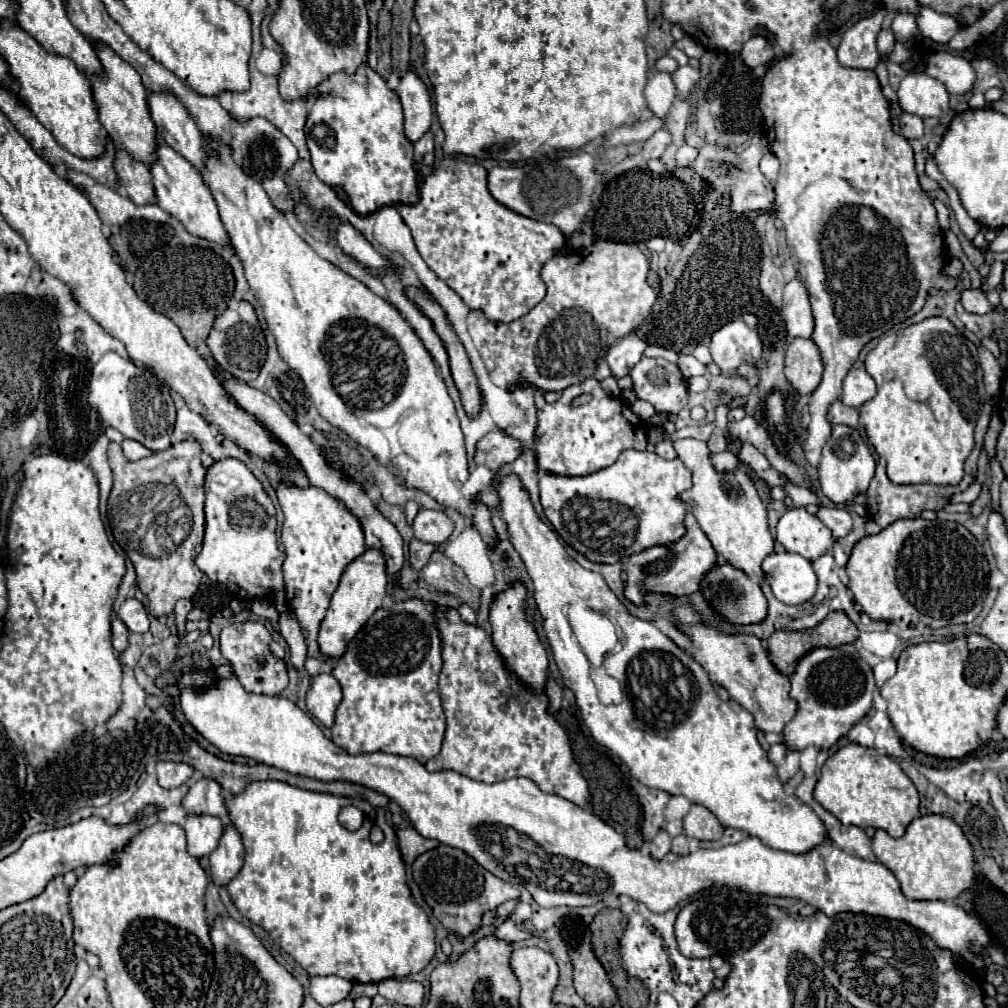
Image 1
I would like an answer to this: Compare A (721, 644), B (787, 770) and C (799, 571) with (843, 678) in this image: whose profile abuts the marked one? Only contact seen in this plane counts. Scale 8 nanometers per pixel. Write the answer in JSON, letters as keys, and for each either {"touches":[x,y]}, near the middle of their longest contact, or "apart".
{"A":{"touches":[794,700]},"B":{"touches":[789,748]},"C":"apart"}

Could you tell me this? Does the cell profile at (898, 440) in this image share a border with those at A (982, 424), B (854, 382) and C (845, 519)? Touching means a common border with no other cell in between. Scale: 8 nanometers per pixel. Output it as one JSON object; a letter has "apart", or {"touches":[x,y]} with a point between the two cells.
{"A":{"touches":[939,484]},"B":{"touches":[875,386]},"C":"apart"}

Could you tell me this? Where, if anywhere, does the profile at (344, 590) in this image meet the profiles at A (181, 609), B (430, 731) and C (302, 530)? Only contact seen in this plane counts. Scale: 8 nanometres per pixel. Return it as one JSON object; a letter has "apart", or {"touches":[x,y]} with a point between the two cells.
{"A":"apart","B":{"touches":[358,631]},"C":{"touches":[329,604]}}

